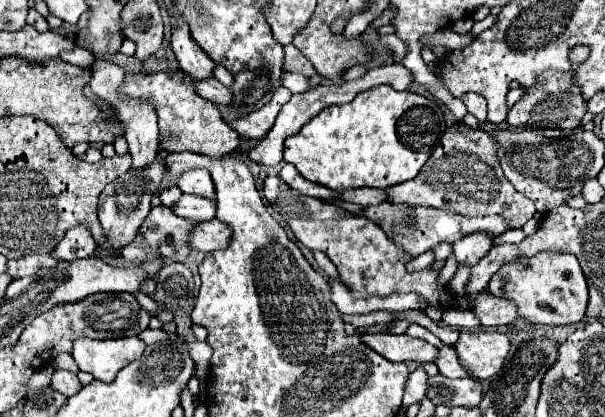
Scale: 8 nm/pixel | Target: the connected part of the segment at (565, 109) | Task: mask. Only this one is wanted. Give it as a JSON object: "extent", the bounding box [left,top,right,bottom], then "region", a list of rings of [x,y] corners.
{"extent":[507,72,585,130],"region":[[[545,72],[537,86],[529,88],[527,94],[509,110],[507,124],[513,128],[557,128],[557,130],[573,130],[579,126],[581,116],[585,114],[585,100],[577,92],[579,88],[571,80],[569,74],[563,72]]]}

